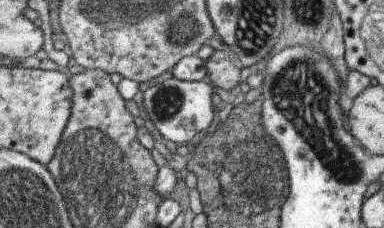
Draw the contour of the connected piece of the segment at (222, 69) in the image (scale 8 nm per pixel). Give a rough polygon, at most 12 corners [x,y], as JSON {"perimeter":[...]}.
{"perimeter":[[213,50],[204,60],[205,79],[229,91],[244,73],[225,51]]}

